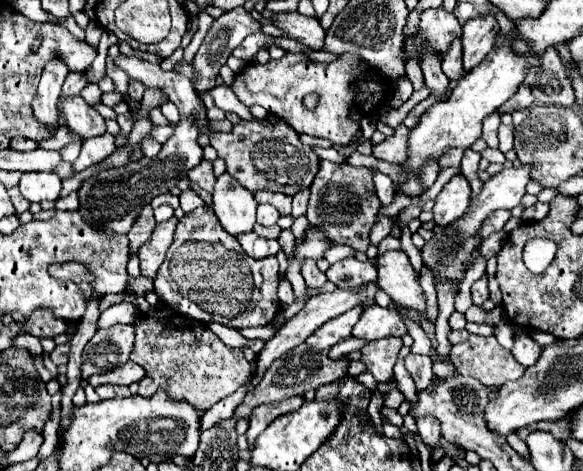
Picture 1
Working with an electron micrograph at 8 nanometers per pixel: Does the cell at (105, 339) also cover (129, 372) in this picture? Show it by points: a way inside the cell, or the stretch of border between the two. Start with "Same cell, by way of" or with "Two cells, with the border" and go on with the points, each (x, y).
Two cells, with the border (87, 380), (91, 376), (111, 371), (113, 368), (119, 367), (121, 364), (126, 364), (130, 359)

